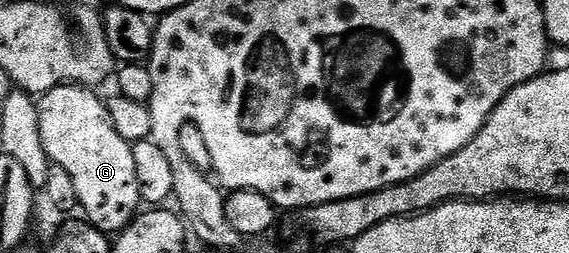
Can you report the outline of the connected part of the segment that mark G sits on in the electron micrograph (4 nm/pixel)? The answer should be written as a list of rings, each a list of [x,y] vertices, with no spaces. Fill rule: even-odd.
[[[65,83],[45,92],[38,100],[39,120],[41,121],[41,145],[45,145],[45,153],[52,163],[61,165],[69,177],[73,177],[73,186],[77,188],[79,207],[84,211],[86,222],[93,224],[99,231],[118,233],[127,228],[135,220],[141,207],[139,186],[137,185],[137,169],[133,166],[131,144],[126,143],[113,129],[113,121],[107,112],[107,104],[95,96],[90,87],[81,87],[78,83]]]

